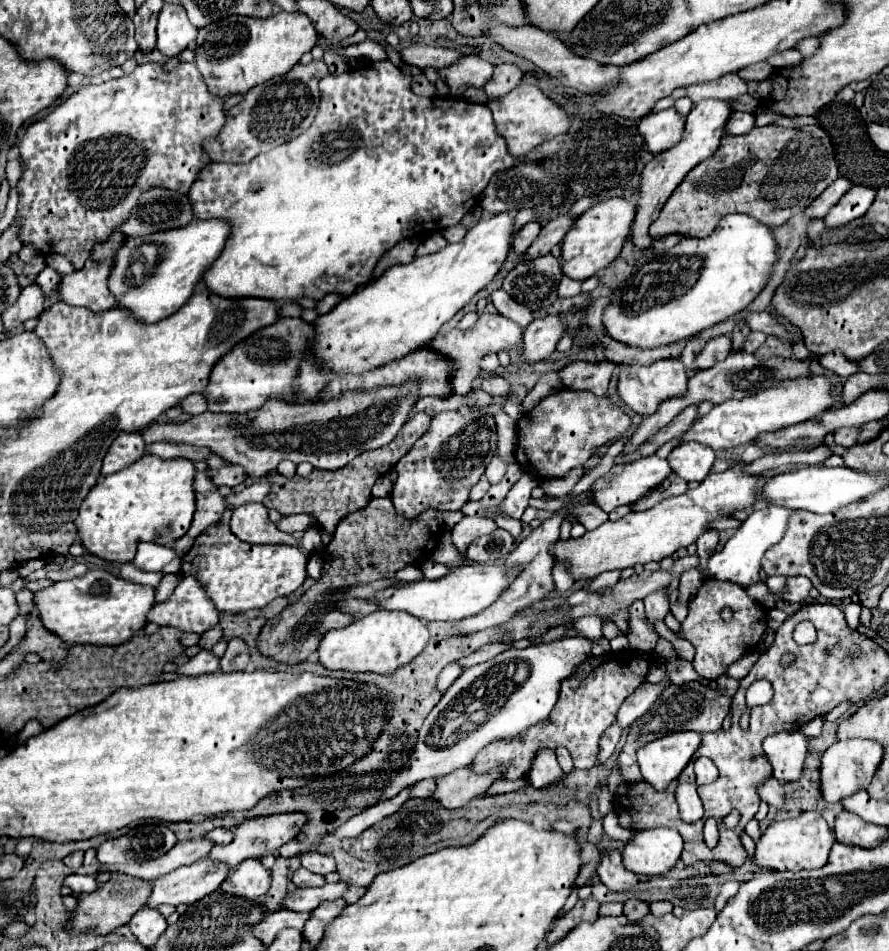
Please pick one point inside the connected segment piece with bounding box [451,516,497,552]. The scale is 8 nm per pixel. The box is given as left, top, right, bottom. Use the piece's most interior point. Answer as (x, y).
(468, 529)

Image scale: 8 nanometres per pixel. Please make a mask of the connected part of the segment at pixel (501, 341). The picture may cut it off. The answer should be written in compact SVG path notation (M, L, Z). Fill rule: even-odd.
M483 312L479 316L479 320L475 322L475 326L469 330L449 330L447 334L437 334L433 340L431 340L431 348L441 352L443 356L449 356L449 358L455 358L459 362L459 370L455 372L453 376L453 390L455 394L467 394L473 386L475 386L475 380L479 378L479 362L483 360L485 354L489 352L501 352L501 350L511 350L511 348L517 348L521 350L521 344L523 344L523 332L525 328L515 324L513 320L501 316L501 314L489 314L489 312Z

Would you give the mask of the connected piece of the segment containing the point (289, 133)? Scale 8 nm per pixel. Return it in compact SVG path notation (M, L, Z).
M313 60L311 64L295 64L287 74L275 76L273 80L255 86L245 94L245 98L227 112L227 122L221 134L213 140L207 140L205 150L213 162L231 162L243 164L253 160L259 152L267 152L291 138L303 134L317 110L319 110L319 80L329 74L329 68L323 60Z

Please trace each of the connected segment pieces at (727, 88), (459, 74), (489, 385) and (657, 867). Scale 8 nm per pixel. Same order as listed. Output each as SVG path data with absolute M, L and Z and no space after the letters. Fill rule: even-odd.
M727 74L727 76L713 80L713 82L691 84L685 90L693 102L699 102L703 98L723 98L723 100L731 98L731 100L735 100L741 94L745 94L749 90L749 86L737 74Z
M471 54L457 64L439 70L439 76L449 84L453 96L463 96L467 88L483 88L493 76L493 64Z
M499 376L487 378L487 380L481 384L481 388L483 388L485 392L489 392L493 398L499 398L499 396L507 398L507 396L511 394L511 386L509 386L509 382L503 380L503 378L499 378Z
M651 828L651 830L641 830L635 834L633 840L625 844L623 850L623 866L635 874L645 874L645 876L659 876L667 874L679 860L683 850L683 838L679 836L677 830L671 828Z

